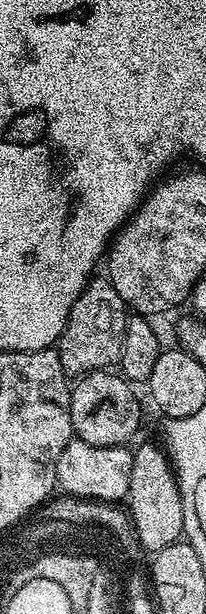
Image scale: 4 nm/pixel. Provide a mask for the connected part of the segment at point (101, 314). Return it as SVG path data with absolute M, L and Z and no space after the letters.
M107 278L97 279L90 279L85 291L71 306L65 329L55 345L59 362L63 362L63 370L70 378L112 369L121 359L127 307L112 282Z

